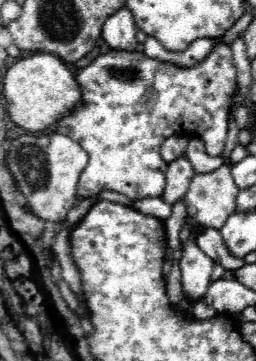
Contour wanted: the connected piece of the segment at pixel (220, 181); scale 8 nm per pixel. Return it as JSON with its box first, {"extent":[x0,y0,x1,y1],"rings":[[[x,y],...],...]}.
{"extent":[184,168,236,228],"rings":[[[230,168],[208,174],[194,174],[184,196],[188,218],[204,228],[222,228],[228,216],[236,210],[236,188]]]}

